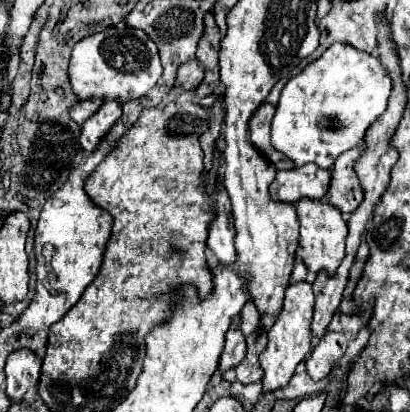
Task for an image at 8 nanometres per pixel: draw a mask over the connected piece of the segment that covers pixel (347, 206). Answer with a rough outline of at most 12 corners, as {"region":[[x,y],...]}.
{"region":[[361,145],[337,157],[329,203],[353,213],[363,189],[353,171]]}

